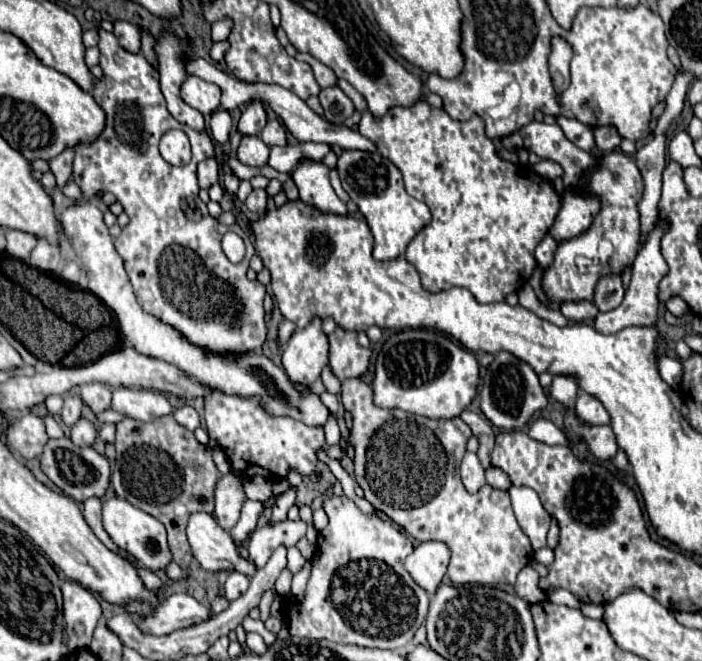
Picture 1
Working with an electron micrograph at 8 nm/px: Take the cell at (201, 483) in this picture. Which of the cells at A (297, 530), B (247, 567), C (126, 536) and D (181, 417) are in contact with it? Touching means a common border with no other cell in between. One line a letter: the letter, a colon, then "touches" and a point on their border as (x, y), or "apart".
A: apart
B: touches (186, 527)
C: touches (153, 517)
D: touches (181, 425)

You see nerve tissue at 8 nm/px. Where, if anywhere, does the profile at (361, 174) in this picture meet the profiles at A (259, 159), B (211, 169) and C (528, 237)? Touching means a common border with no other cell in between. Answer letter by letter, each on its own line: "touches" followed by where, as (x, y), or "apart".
A: apart
B: apart
C: touches (409, 195)

